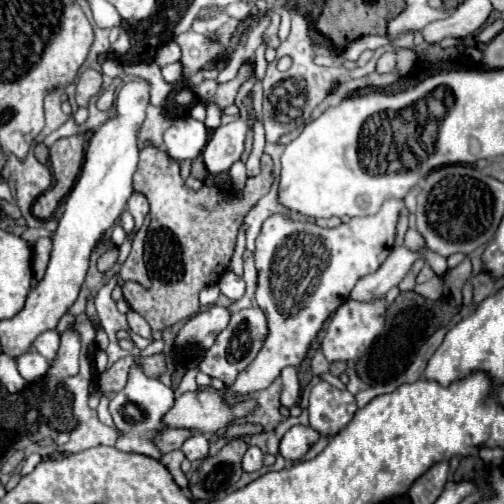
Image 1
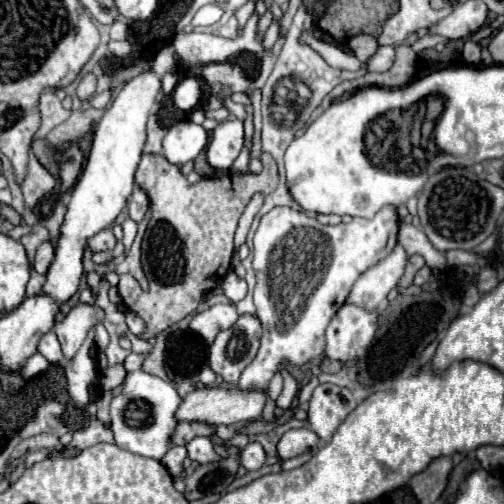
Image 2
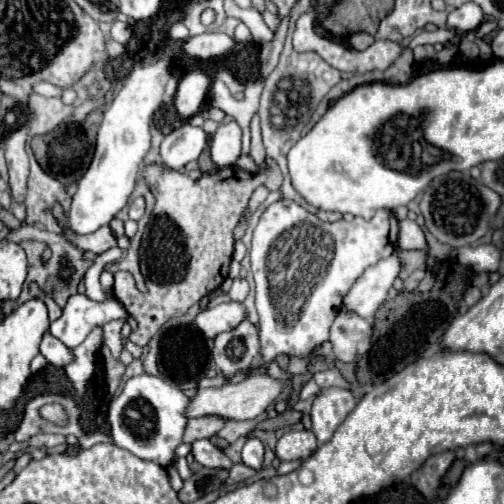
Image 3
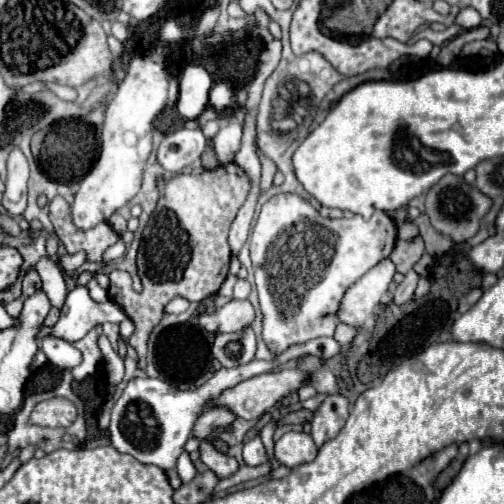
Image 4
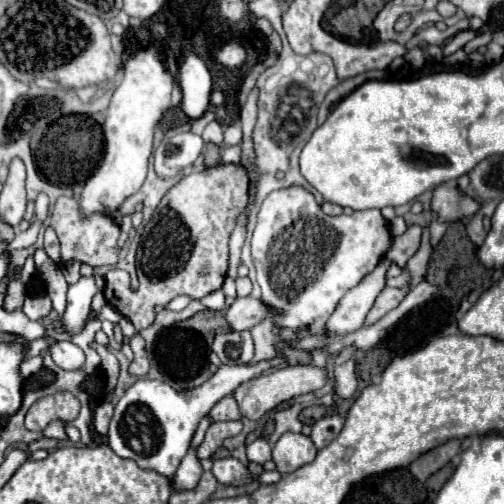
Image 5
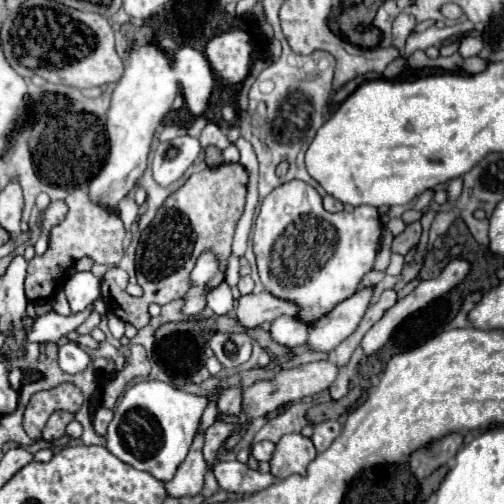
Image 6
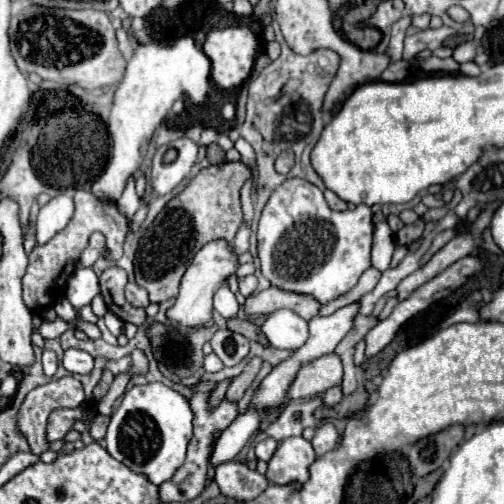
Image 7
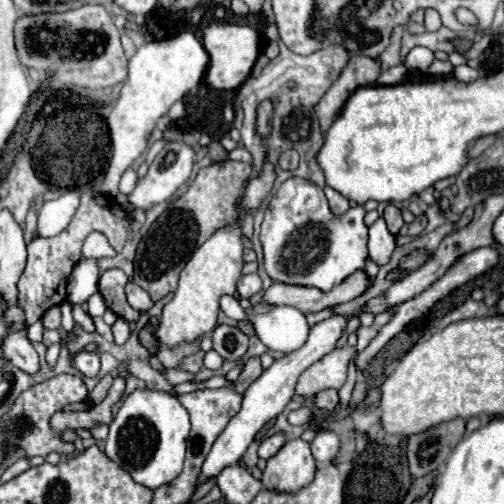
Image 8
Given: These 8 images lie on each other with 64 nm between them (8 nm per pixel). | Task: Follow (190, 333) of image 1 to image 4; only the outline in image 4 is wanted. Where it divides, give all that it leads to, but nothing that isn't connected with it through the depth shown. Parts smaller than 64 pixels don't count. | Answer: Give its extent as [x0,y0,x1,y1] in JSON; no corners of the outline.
[200,300,254,332]

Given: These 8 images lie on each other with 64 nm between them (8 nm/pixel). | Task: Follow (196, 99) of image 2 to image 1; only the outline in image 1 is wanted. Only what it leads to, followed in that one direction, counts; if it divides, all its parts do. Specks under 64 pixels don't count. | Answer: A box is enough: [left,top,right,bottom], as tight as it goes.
[175,86,196,106]

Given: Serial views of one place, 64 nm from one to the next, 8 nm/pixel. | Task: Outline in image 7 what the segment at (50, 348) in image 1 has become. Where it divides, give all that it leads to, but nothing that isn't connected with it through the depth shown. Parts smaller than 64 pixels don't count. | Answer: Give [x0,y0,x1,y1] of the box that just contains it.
[64,350,94,374]

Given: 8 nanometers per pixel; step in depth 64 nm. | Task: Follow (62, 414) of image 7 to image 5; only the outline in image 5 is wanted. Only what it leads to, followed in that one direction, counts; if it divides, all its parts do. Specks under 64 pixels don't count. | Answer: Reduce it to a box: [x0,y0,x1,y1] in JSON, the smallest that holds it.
[44,420,66,440]

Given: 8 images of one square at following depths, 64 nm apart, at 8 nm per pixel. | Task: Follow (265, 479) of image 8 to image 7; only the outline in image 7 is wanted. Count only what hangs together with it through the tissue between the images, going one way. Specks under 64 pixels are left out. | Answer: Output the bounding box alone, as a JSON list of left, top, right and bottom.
[266,436,316,484]

